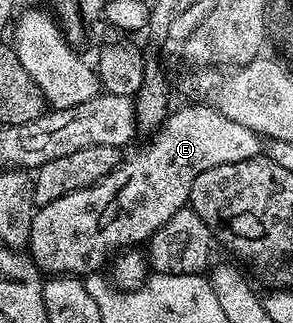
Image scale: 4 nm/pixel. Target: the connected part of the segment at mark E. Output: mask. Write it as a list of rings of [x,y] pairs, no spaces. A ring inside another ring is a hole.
[[[210,104],[199,105],[203,106],[172,109],[165,124],[148,141],[151,143],[140,154],[135,154],[132,158],[124,157],[119,167],[97,184],[69,192],[69,196],[61,196],[61,200],[53,200],[53,204],[45,204],[36,209],[29,254],[40,271],[48,270],[46,273],[51,276],[86,276],[102,271],[112,255],[124,248],[135,248],[146,243],[155,235],[157,228],[169,220],[169,216],[184,209],[191,200],[193,180],[197,180],[201,172],[209,172],[209,168],[217,168],[221,164],[235,164],[237,160],[260,157],[260,135],[245,128],[245,124],[237,124],[237,120],[229,120],[229,116]]]

